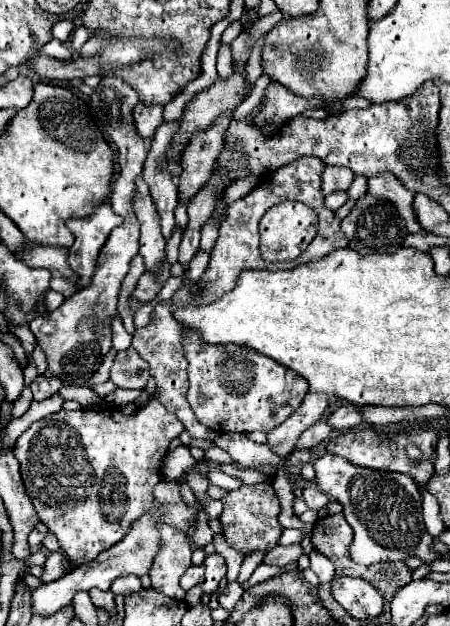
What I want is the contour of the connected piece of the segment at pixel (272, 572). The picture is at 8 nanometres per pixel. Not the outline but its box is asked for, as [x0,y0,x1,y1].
[242,563,280,591]

